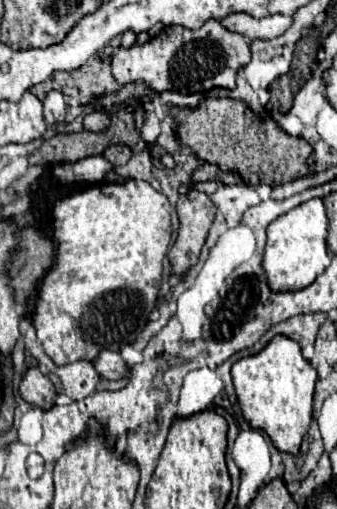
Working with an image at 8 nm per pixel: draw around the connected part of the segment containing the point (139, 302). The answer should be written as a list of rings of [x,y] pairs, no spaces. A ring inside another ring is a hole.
[[[128,180],[126,184],[98,184],[58,200],[52,210],[52,230],[52,238],[58,242],[56,268],[52,268],[52,272],[42,280],[32,318],[46,354],[56,366],[64,366],[76,360],[92,362],[102,350],[120,352],[124,346],[134,344],[148,324],[150,312],[156,308],[163,262],[172,238],[170,204],[166,196],[142,180]]]

